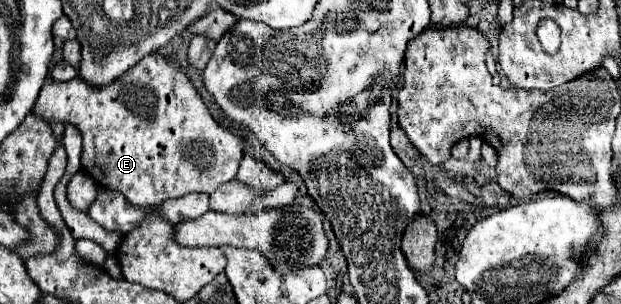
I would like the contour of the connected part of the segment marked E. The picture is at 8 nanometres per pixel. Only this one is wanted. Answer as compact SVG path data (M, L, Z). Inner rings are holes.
M158 52L144 56L138 64L128 68L122 78L106 86L90 86L82 76L68 82L46 80L32 114L48 124L68 122L76 126L82 134L84 172L88 172L100 188L116 190L124 194L132 206L140 208L156 208L166 200L180 198L190 192L212 194L220 184L238 174L238 166L244 156L244 140L222 128L210 116L206 104L192 86L190 76L176 62L176 58Z

